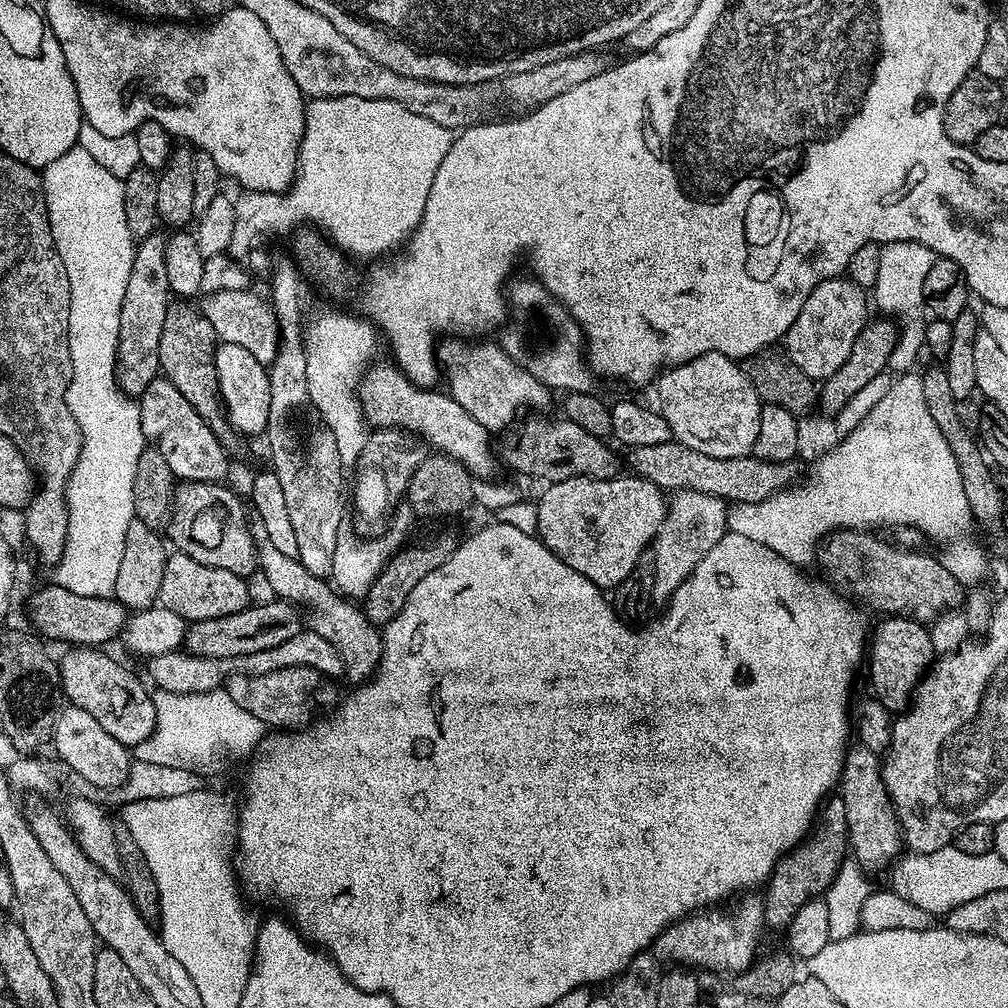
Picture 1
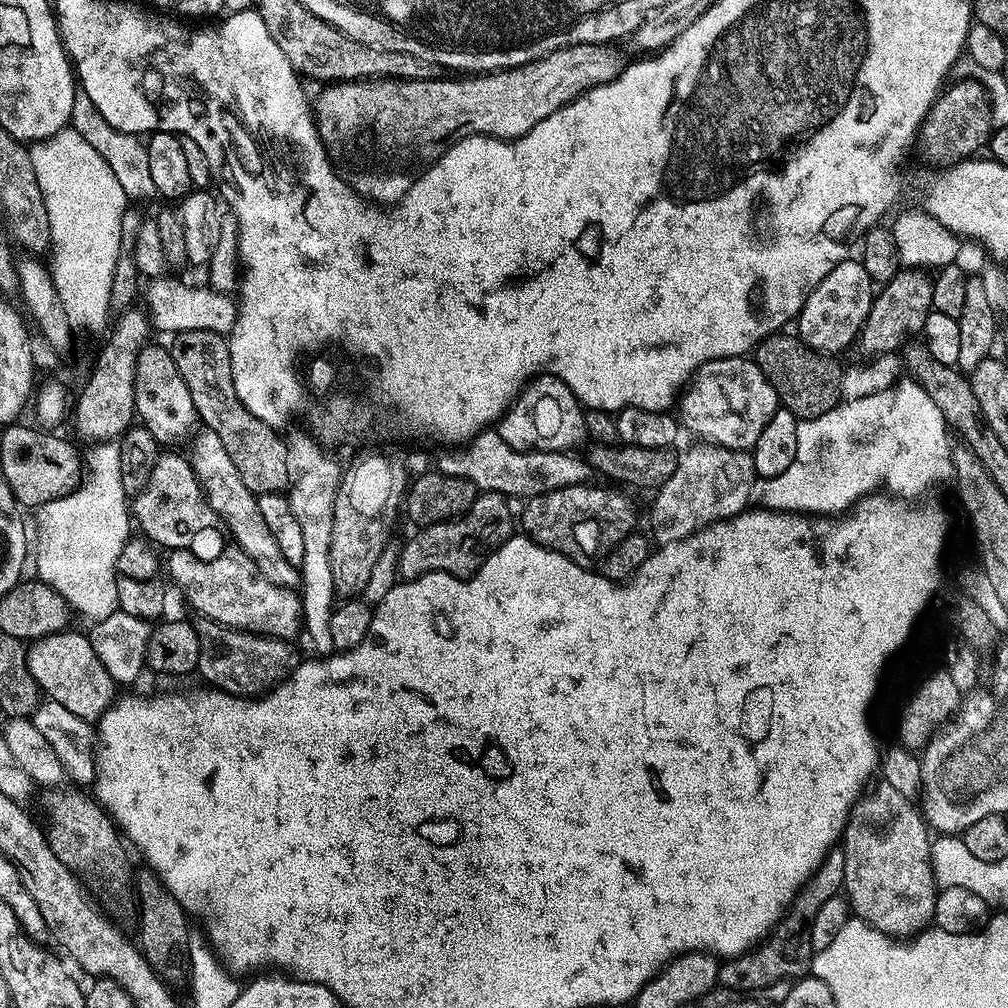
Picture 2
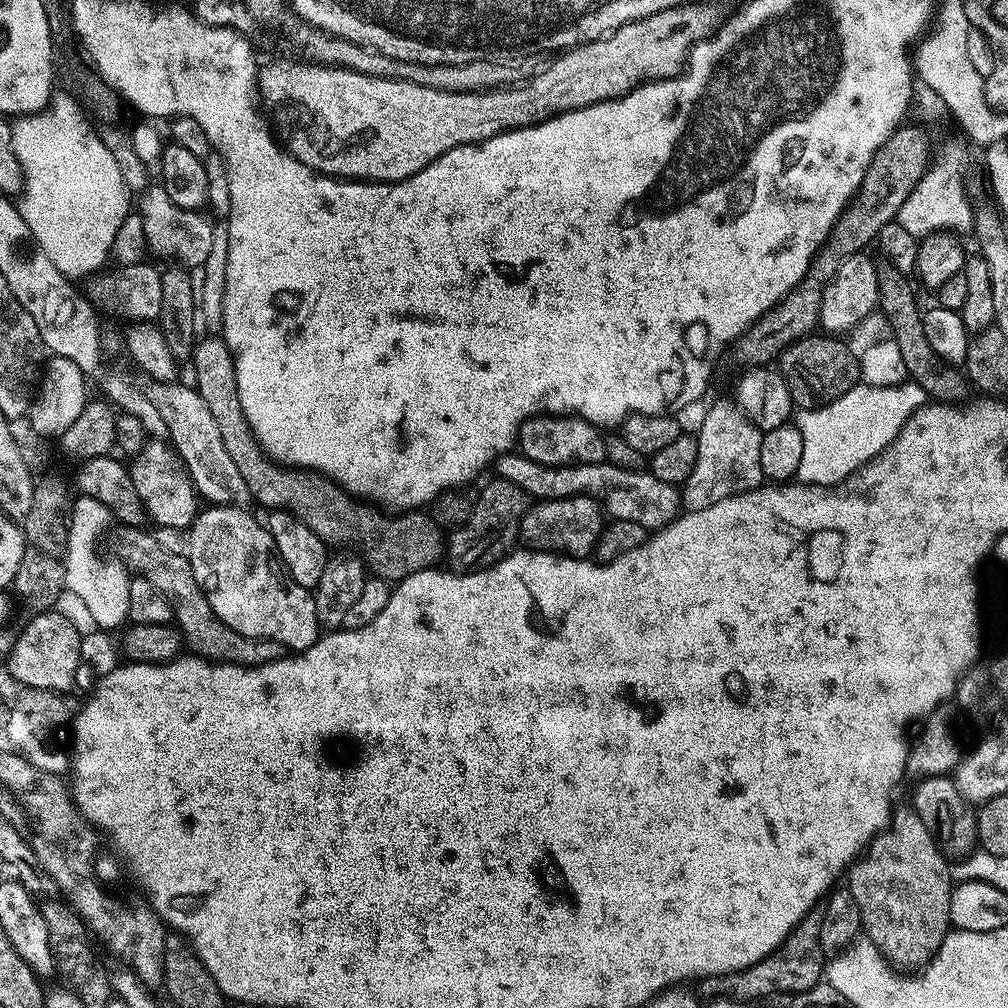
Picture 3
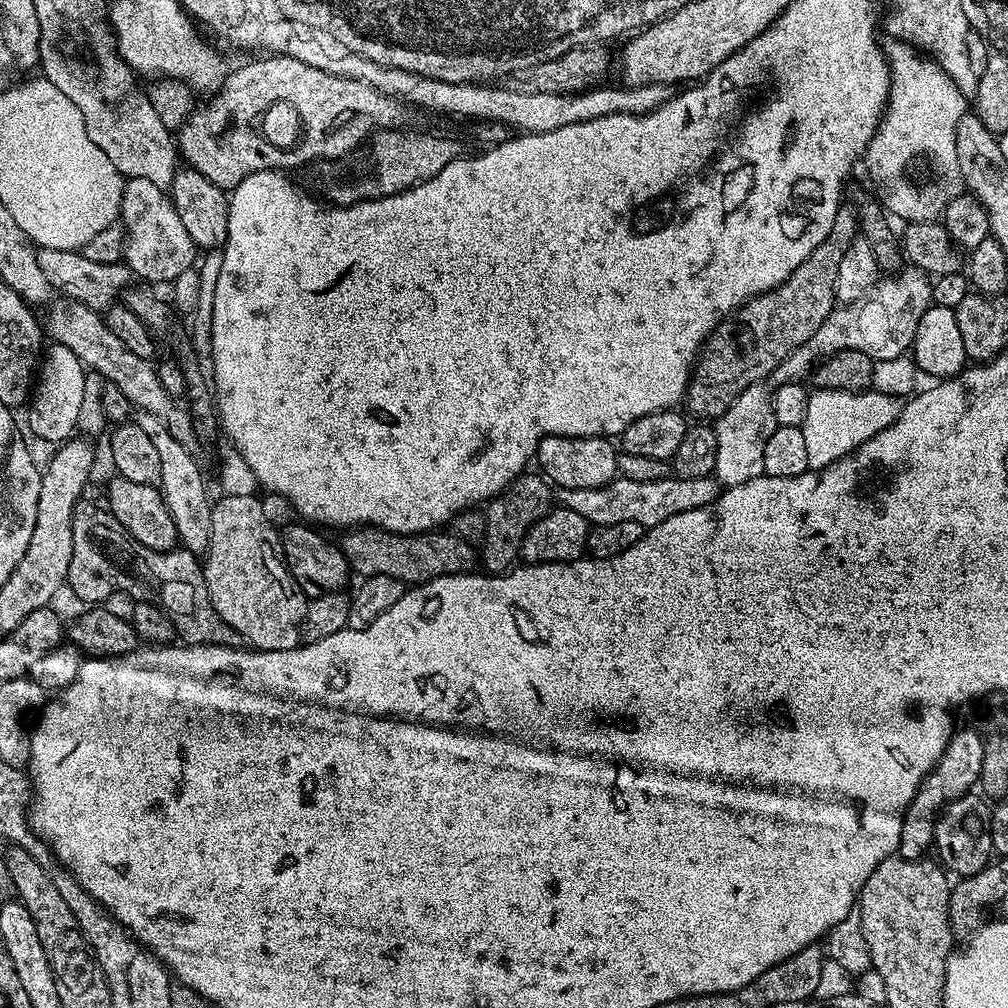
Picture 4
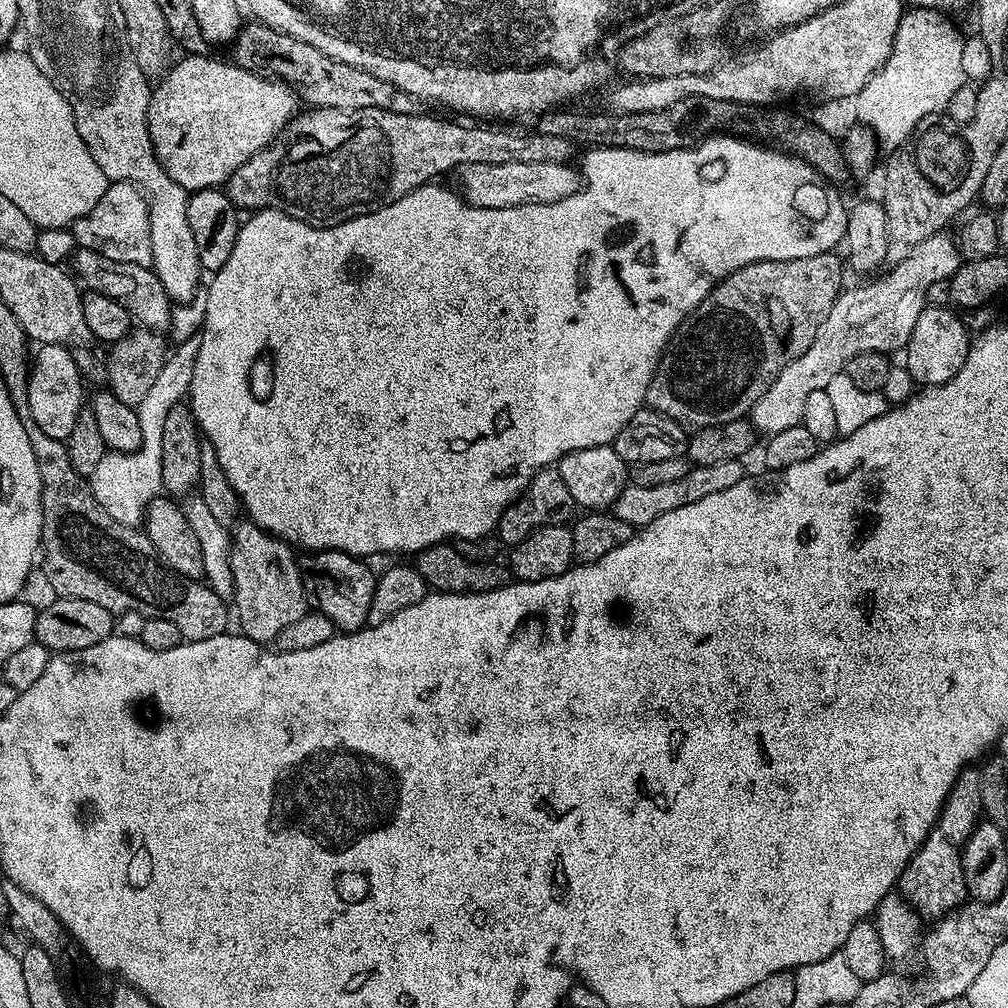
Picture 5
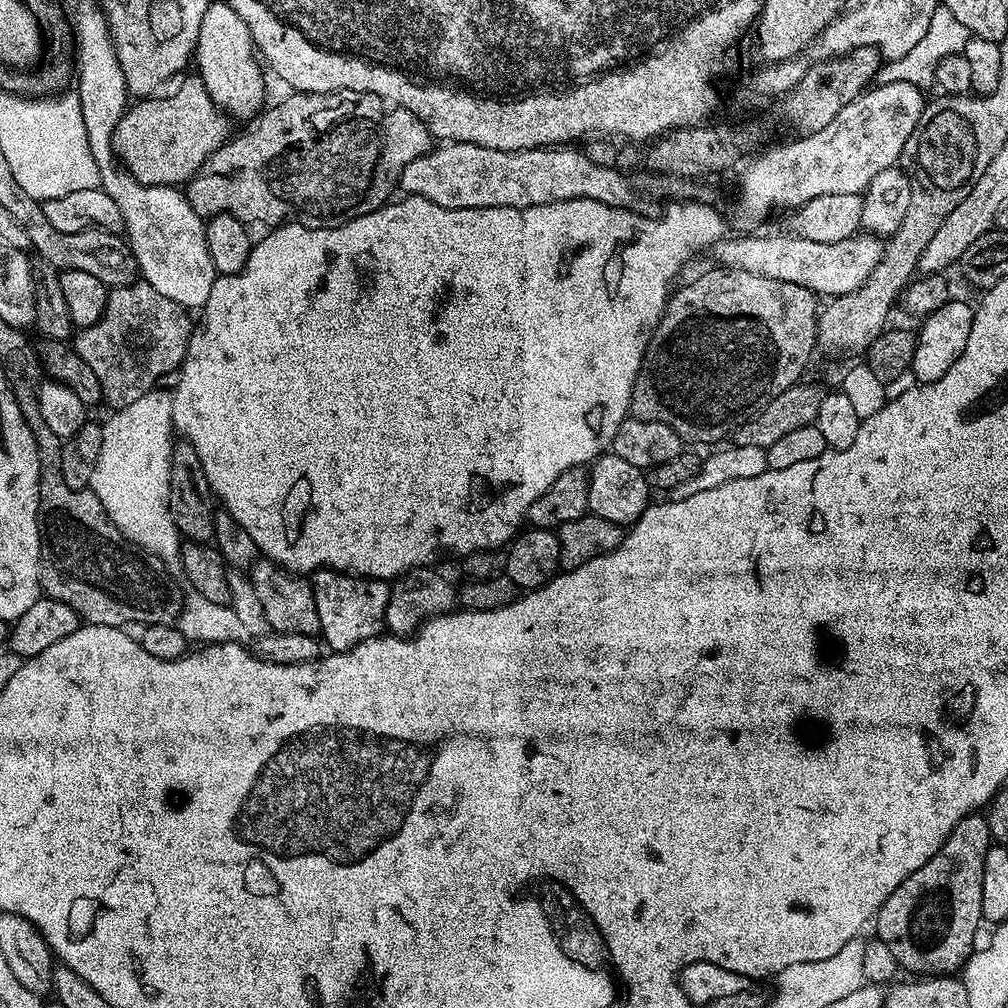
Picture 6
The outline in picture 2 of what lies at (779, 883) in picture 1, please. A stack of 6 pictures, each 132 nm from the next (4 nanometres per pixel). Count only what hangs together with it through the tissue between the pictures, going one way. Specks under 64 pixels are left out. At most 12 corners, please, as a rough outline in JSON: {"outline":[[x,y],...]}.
{"outline":[[843,847],[824,855],[755,948],[721,963],[719,983],[760,994],[814,955],[808,926],[841,895]]}

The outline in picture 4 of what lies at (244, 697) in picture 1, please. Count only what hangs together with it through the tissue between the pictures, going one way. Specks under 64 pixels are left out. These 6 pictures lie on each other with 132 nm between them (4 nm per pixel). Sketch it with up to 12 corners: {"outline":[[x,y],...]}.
{"outline":[[107,507],[72,519],[85,605],[157,604],[186,644],[241,647],[197,553],[142,546]]}

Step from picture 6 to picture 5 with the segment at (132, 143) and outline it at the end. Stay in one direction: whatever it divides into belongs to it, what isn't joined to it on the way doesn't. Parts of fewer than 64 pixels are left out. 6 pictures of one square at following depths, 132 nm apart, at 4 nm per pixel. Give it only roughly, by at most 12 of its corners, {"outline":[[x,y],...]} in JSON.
{"outline":[[184,54],[152,88],[158,162],[227,185],[297,115],[284,81]]}

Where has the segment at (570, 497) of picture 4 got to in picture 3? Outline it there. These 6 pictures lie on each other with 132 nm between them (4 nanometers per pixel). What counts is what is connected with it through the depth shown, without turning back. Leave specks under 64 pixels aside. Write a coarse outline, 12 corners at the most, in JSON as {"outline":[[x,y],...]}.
{"outline":[[519,454],[495,475],[529,498],[590,496],[612,520],[659,530],[677,485],[610,463],[546,466]]}

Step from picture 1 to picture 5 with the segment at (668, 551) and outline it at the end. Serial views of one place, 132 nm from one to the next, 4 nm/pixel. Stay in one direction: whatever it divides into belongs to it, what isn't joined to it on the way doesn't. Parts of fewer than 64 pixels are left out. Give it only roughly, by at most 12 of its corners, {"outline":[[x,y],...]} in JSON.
{"outline":[[934,233],[845,287],[806,354],[754,402],[761,437],[801,424],[850,358],[907,349],[930,286],[962,263]]}

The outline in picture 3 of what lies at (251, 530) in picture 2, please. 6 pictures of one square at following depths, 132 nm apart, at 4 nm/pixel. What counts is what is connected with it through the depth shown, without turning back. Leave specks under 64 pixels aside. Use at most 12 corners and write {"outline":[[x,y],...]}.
{"outline":[[181,382],[147,389],[197,493],[250,497],[206,402]]}

